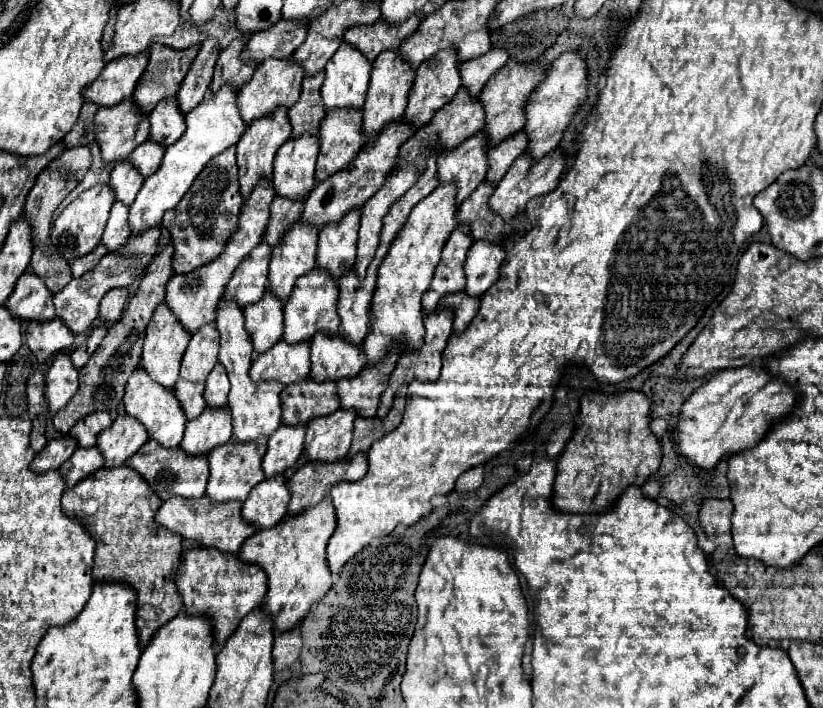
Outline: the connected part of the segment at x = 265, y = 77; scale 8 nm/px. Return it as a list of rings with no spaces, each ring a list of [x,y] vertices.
[[[268,59],[266,63],[260,63],[252,75],[252,79],[242,85],[236,93],[236,105],[238,111],[244,119],[244,123],[248,125],[250,121],[258,119],[258,117],[268,117],[270,113],[274,113],[278,107],[286,107],[290,109],[298,99],[300,99],[300,87],[302,87],[302,71],[298,71],[298,67],[294,67],[290,63],[290,59],[284,61],[276,61],[276,59]]]

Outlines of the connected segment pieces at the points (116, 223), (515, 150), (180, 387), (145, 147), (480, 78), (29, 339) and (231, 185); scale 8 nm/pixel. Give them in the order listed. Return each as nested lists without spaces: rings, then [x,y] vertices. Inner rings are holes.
[[[114,203],[110,209],[110,219],[106,223],[102,245],[112,253],[118,251],[128,239],[126,239],[126,211],[128,207],[122,203]]]
[[[522,131],[518,135],[512,135],[506,139],[506,143],[500,143],[498,147],[492,147],[488,151],[488,173],[486,183],[498,185],[502,175],[508,171],[512,161],[522,155],[522,147],[526,147],[526,139],[522,139]]]
[[[184,379],[176,381],[174,395],[178,403],[182,405],[182,411],[188,421],[196,419],[206,409],[206,401],[202,393],[204,393],[204,383],[186,383]]]
[[[148,139],[146,143],[142,143],[142,147],[134,149],[134,155],[130,155],[130,163],[138,169],[142,177],[150,177],[160,167],[162,155],[164,147],[158,147],[154,141]]]
[[[492,49],[478,59],[470,59],[466,63],[458,65],[458,71],[462,77],[462,87],[466,87],[472,97],[478,97],[480,91],[484,89],[484,85],[488,83],[488,79],[492,79],[506,65],[506,61],[508,61],[506,51]]]
[[[52,319],[48,323],[28,323],[26,325],[26,343],[28,349],[40,363],[48,363],[58,351],[72,347],[74,335],[66,329],[62,319]]]
[[[228,147],[218,153],[202,169],[198,179],[192,183],[190,191],[182,197],[178,207],[166,213],[162,225],[170,231],[174,243],[172,269],[174,273],[190,273],[202,265],[212,263],[224,251],[228,239],[238,229],[238,215],[242,209],[242,199],[238,191],[238,167],[236,167],[236,147]]]

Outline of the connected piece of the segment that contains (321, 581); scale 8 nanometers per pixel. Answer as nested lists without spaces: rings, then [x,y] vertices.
[[[324,499],[316,507],[292,517],[282,519],[274,529],[256,531],[242,545],[238,559],[248,565],[258,565],[268,577],[268,595],[264,599],[264,611],[272,619],[274,631],[294,629],[308,613],[310,605],[320,601],[332,587],[332,571],[326,561],[326,543],[336,529],[336,515],[330,499]]]

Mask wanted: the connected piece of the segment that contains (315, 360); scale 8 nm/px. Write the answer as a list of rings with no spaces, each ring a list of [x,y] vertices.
[[[314,335],[314,339],[310,341],[310,361],[312,367],[308,377],[316,383],[352,379],[362,369],[362,355],[358,355],[358,347],[350,347],[350,343],[346,343],[340,335],[336,335],[334,339],[326,339],[326,335]]]

